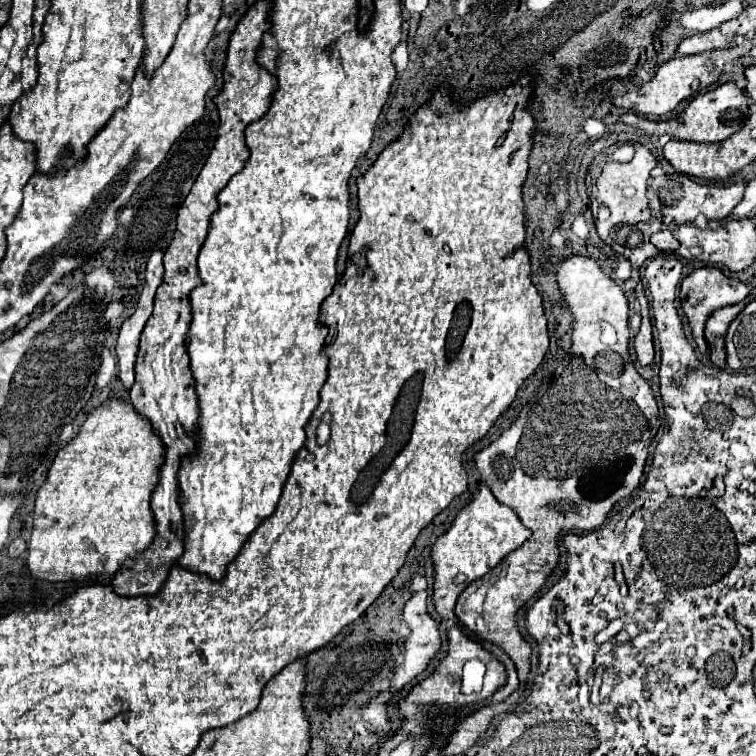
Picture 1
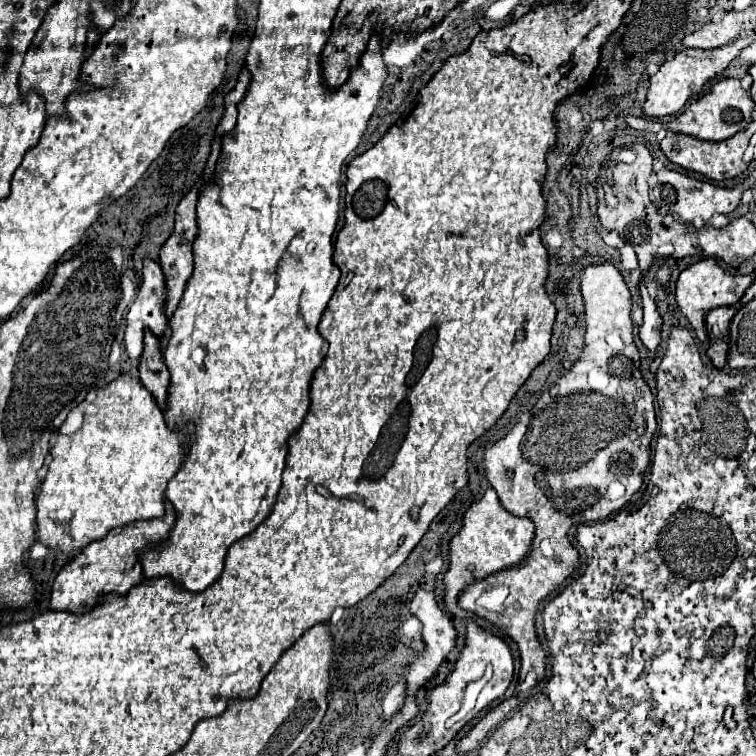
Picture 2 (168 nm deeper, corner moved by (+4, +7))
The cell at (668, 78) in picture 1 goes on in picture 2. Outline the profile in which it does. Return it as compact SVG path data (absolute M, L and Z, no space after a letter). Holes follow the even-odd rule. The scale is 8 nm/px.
M737 40L737 42L721 46L717 50L693 50L693 48L685 48L671 62L663 62L661 68L659 68L659 72L649 78L647 98L641 104L643 114L649 116L649 118L663 118L663 116L677 114L685 106L685 102L689 98L693 98L695 94L701 92L701 88L705 86L705 82L709 82L711 78L719 76L727 68L727 64L745 48L745 44L747 44L745 40Z

